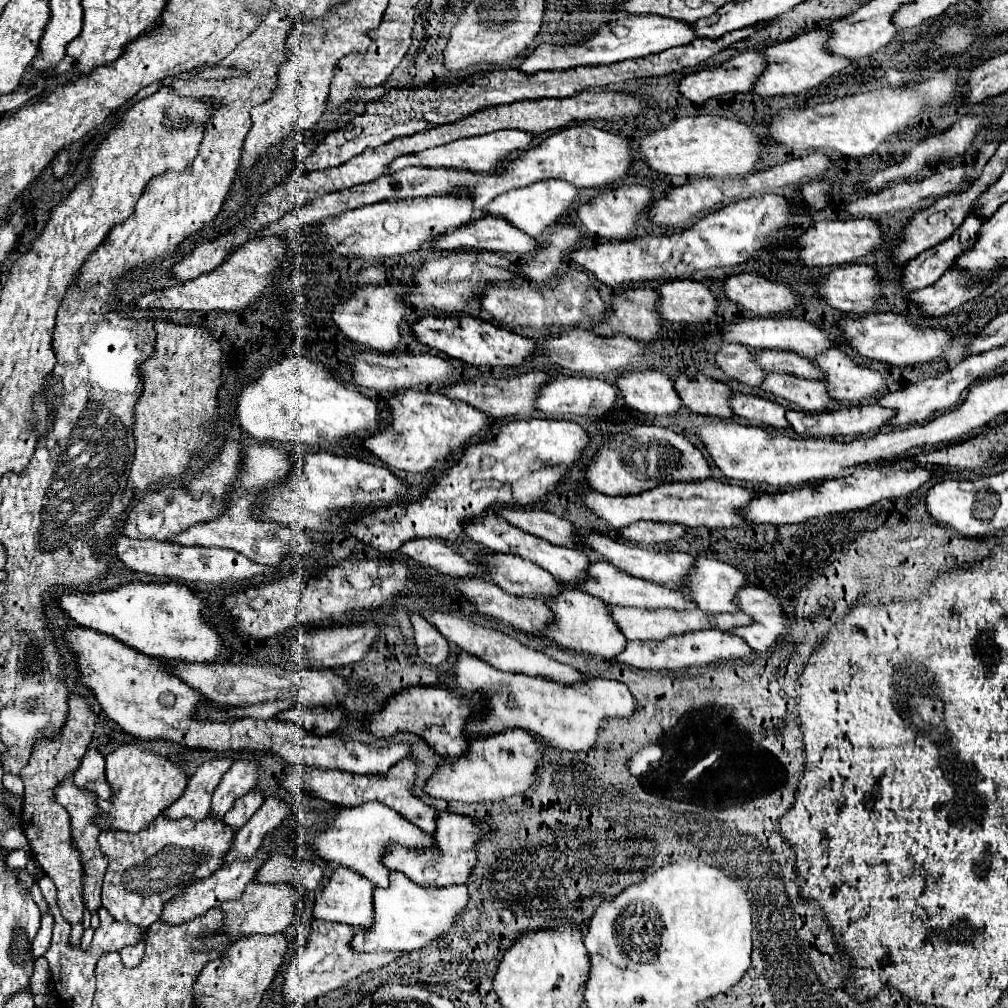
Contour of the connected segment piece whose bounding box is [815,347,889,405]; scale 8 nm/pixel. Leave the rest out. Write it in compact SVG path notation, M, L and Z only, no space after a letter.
M839 347L817 355L815 363L825 371L829 395L841 403L875 403L879 399L879 391L885 389L889 381L889 373L855 363L851 355L843 353Z

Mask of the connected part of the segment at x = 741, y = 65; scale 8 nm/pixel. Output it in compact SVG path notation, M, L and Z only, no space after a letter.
M745 51L719 67L687 75L679 91L693 103L703 103L725 93L743 93L755 87L759 75L767 69L767 59L759 51Z

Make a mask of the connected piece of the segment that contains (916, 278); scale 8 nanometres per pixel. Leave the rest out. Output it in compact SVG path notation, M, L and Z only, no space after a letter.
M969 215L961 227L943 243L919 253L915 259L911 259L905 265L905 275L903 275L903 285L905 291L915 291L929 287L931 283L939 281L939 277L953 267L957 257L971 249L977 243L979 229L983 225L983 219L977 215Z

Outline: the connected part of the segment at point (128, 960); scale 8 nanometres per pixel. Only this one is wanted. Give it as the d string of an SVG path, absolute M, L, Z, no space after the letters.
M139 941L137 945L131 945L131 947L123 947L119 951L121 955L121 961L125 967L137 967L137 963L143 959L143 941Z

